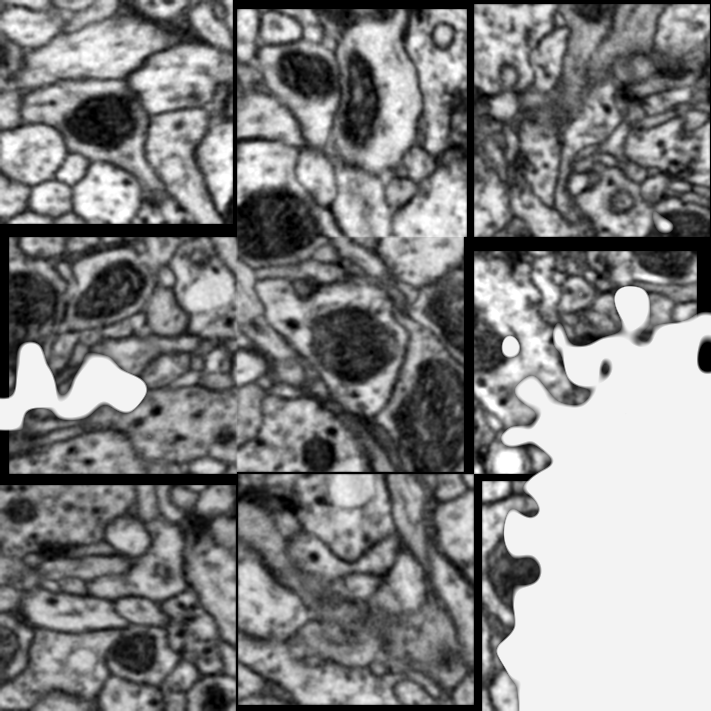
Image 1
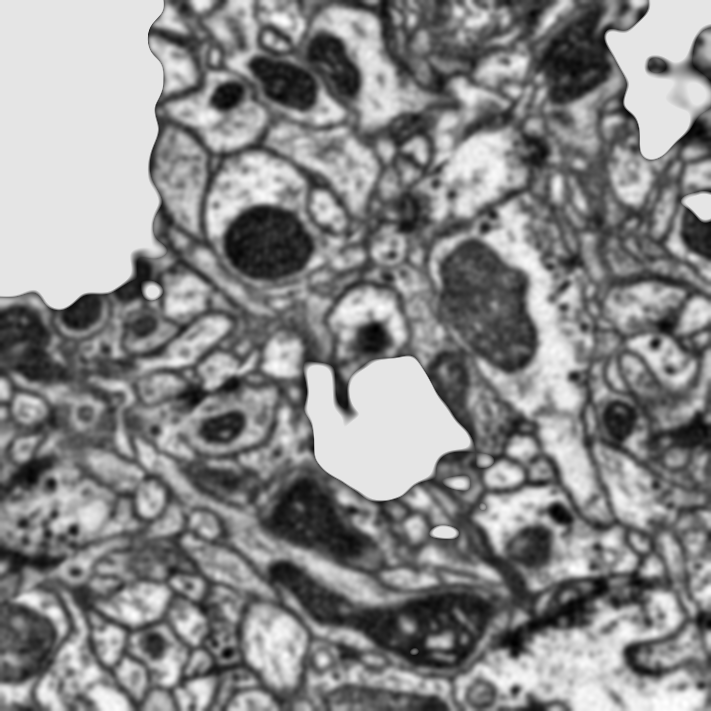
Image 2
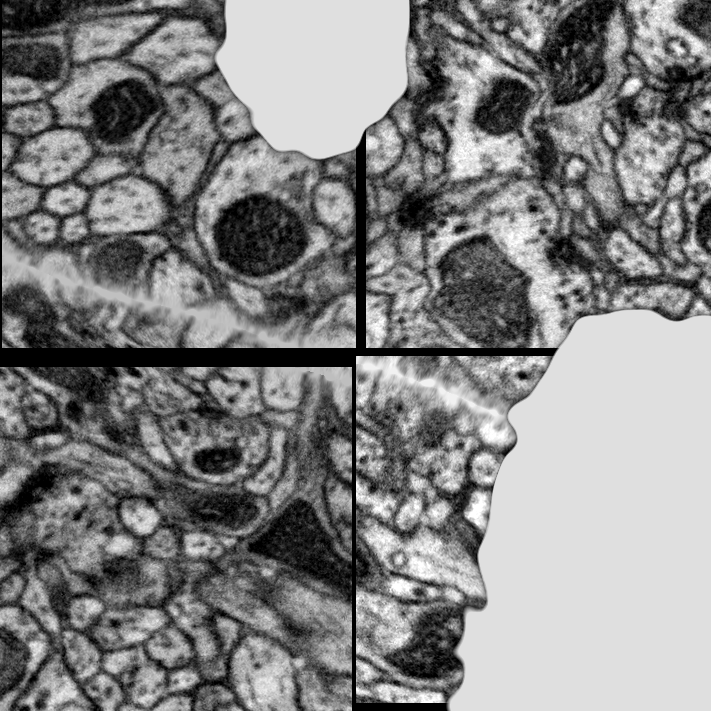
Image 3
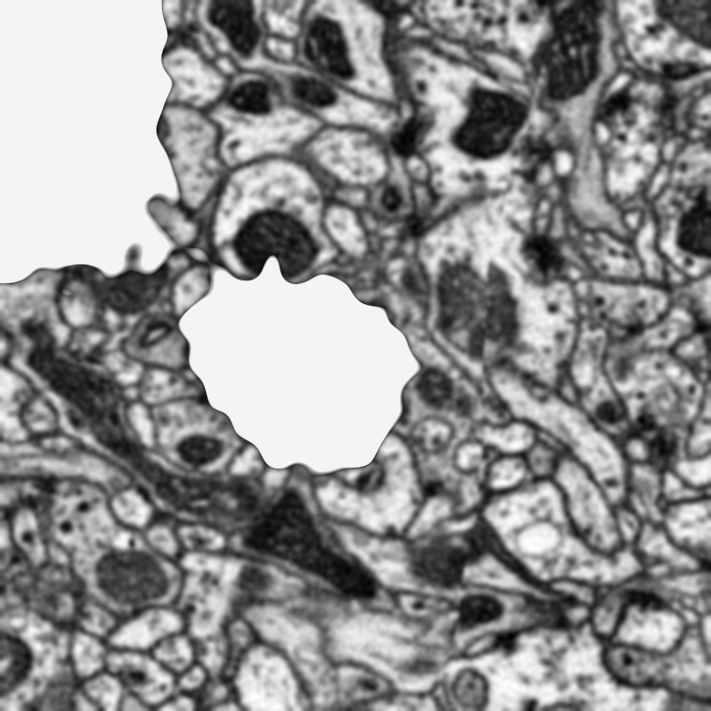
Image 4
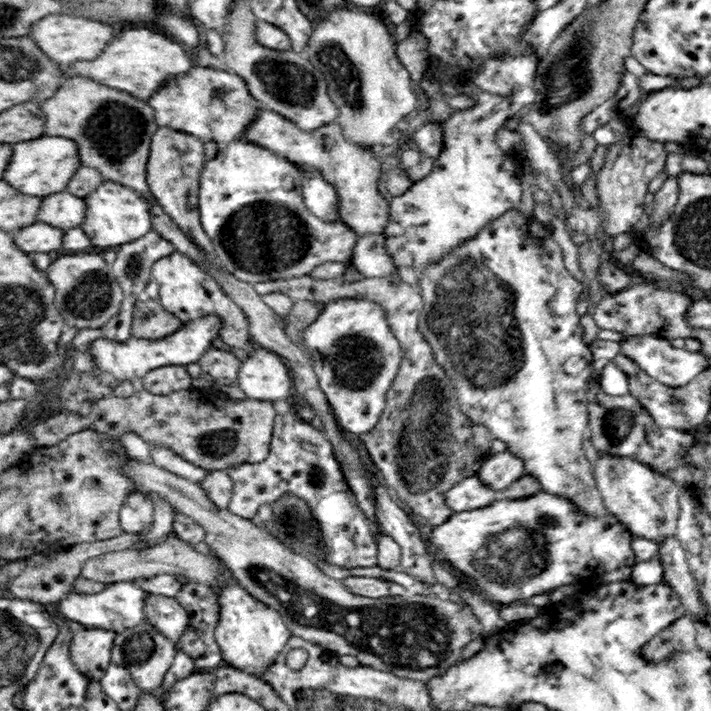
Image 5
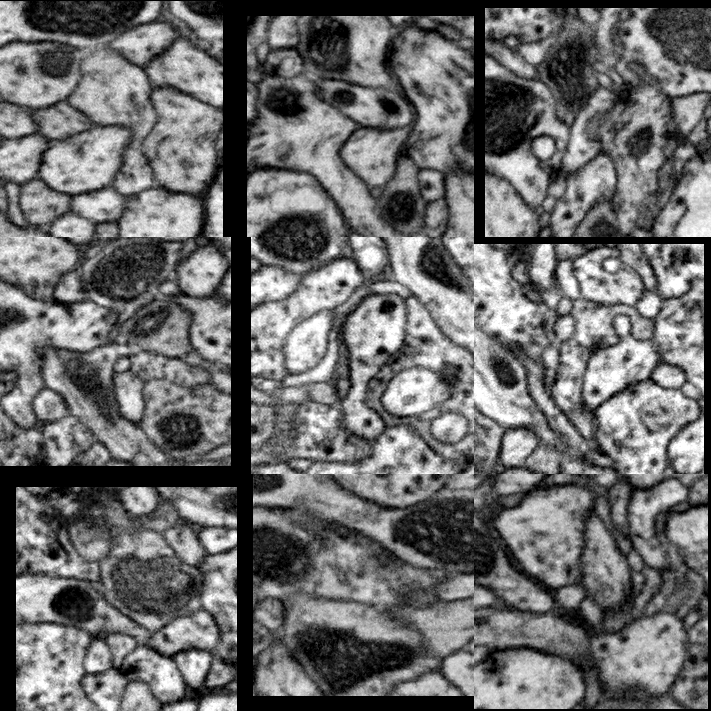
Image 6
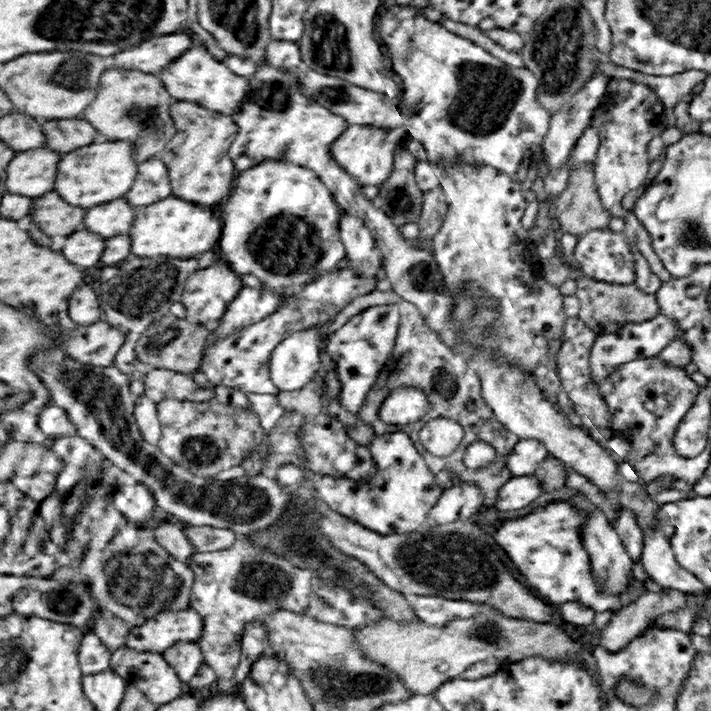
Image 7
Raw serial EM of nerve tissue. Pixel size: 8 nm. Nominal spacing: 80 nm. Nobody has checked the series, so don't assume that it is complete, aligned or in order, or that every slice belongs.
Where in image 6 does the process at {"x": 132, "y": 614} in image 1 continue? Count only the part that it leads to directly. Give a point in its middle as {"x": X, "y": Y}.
{"x": 196, "y": 665}

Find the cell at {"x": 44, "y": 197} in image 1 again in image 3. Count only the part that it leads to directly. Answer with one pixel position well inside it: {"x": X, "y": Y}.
{"x": 64, "y": 200}

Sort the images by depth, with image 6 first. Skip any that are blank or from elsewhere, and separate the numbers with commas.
6, 7, 4, 3, 2, 5, 1

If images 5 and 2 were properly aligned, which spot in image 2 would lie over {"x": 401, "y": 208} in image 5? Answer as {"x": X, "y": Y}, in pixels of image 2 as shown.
{"x": 413, "y": 196}

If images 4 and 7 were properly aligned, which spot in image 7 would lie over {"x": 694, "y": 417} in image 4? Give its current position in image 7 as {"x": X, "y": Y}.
{"x": 685, "y": 417}

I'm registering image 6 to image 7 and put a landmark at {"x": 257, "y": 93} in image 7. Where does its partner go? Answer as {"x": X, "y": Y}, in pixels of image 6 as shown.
{"x": 259, "y": 98}

